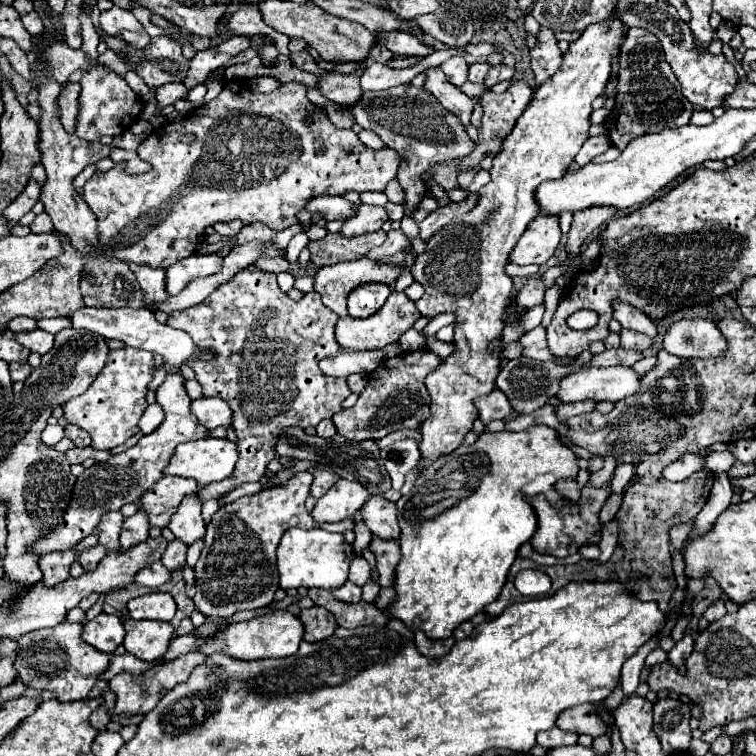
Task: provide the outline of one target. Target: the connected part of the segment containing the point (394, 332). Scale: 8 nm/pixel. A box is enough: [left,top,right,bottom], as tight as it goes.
[335,291,419,351]

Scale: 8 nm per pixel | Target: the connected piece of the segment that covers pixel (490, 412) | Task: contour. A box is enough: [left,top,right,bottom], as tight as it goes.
[475,389,511,425]

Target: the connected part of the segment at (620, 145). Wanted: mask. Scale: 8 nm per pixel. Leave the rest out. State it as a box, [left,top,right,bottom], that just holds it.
[605,28,693,151]

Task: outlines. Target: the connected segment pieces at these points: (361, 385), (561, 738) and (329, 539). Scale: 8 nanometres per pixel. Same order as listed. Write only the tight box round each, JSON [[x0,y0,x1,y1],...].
[[347,374,367,394],[537,727,579,749],[277,529,351,591]]

